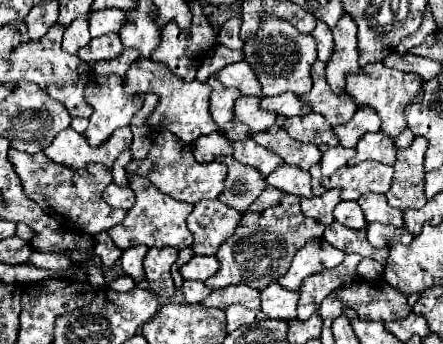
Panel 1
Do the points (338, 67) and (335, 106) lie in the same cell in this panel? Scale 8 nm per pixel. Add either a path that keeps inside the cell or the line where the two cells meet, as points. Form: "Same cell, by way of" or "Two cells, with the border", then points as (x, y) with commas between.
Two cells, with the border (326, 64), (326, 80), (329, 84), (329, 87), (331, 88), (331, 91), (333, 91), (333, 93), (337, 94), (338, 96), (342, 96), (346, 92)

